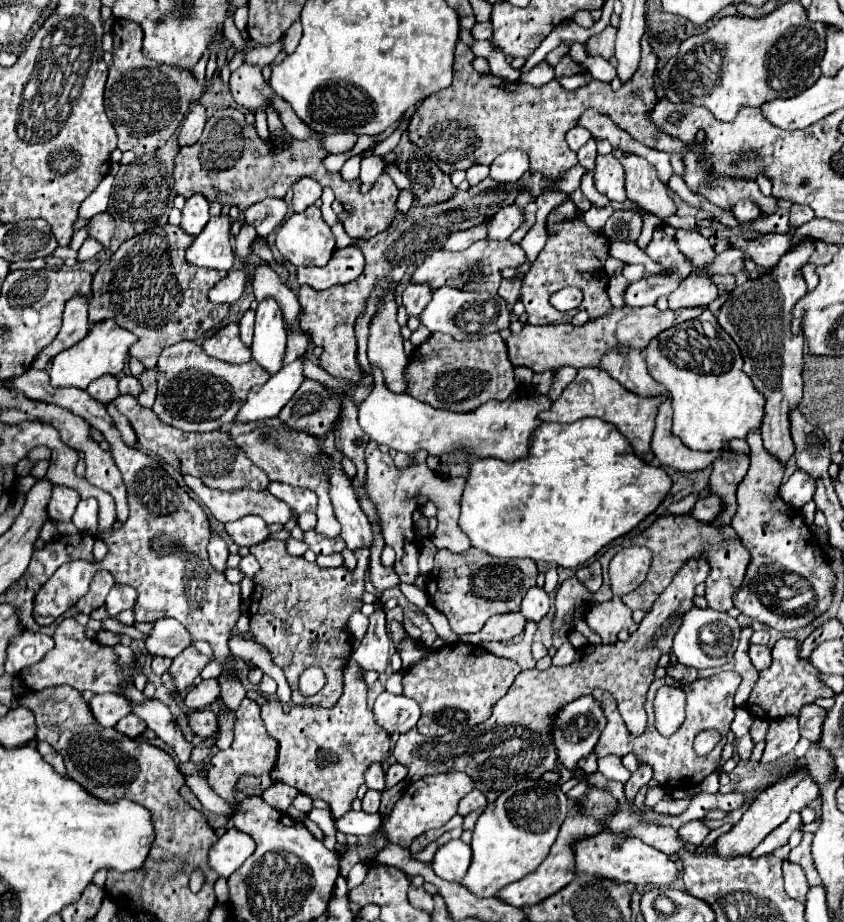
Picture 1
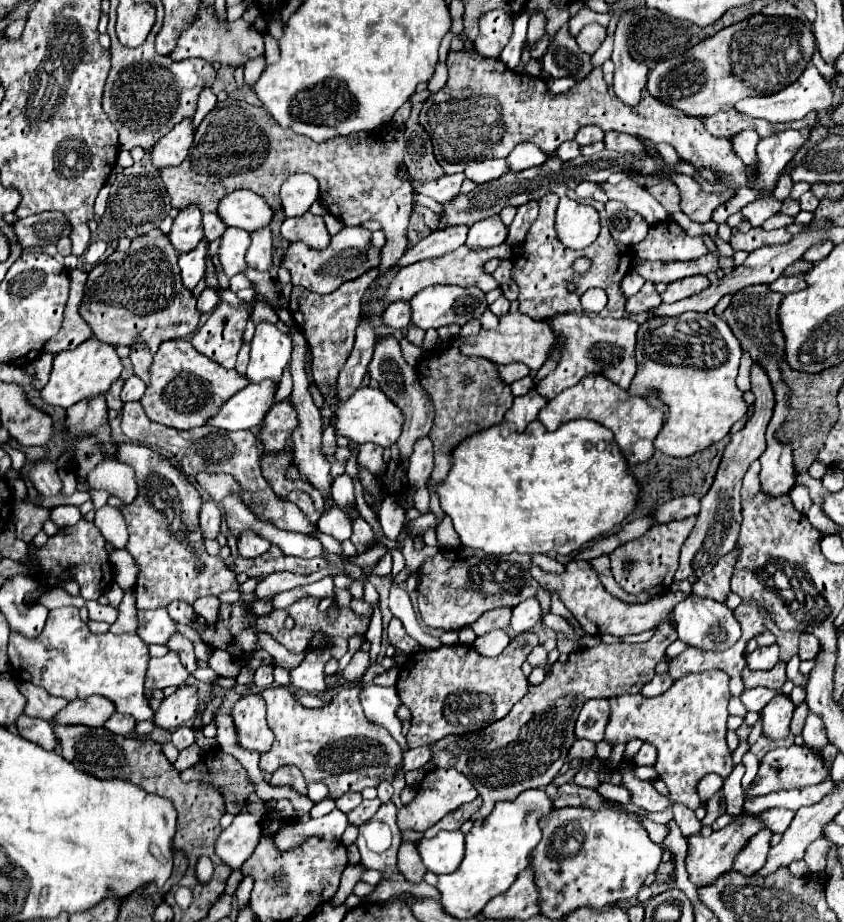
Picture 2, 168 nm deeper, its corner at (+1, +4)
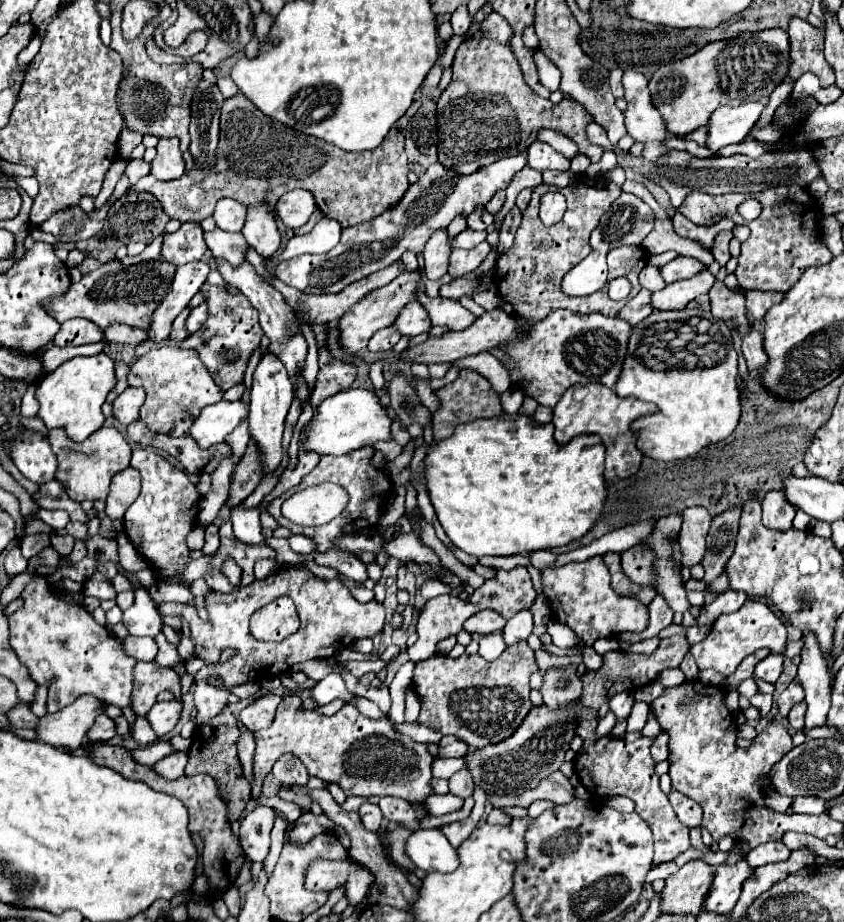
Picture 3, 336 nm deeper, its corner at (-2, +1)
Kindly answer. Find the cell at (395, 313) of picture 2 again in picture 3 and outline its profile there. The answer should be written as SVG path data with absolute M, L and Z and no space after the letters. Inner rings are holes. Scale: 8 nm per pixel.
M391 325L391 327L385 327L385 329L377 331L377 333L371 337L367 349L369 349L369 351L389 351L399 339L401 339L401 333L397 331L397 327Z

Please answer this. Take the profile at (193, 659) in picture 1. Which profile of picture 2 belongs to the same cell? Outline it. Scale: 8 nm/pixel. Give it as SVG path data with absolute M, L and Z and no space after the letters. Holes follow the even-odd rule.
M168 652L162 658L150 658L144 680L144 694L150 700L154 690L164 690L166 686L182 686L188 676L190 674L180 664L180 656L176 652Z

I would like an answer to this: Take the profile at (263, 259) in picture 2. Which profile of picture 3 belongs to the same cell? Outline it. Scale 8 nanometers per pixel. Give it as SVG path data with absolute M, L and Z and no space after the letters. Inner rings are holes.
M249 207L249 215L247 215L247 223L241 231L247 239L247 243L265 259L269 259L281 245L281 235L277 231L273 213L263 207Z

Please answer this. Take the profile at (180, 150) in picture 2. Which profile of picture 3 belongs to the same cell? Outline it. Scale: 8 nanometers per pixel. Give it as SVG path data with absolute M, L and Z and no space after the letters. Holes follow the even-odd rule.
M159 139L157 155L151 163L151 175L161 181L177 179L185 173L183 153L179 149L179 139Z

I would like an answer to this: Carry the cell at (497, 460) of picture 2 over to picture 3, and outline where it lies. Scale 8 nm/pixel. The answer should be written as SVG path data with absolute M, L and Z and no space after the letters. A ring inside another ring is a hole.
M501 415L501 417L493 417L493 419L477 419L471 423L465 423L461 427L455 429L455 433L449 439L439 441L425 457L425 479L427 479L427 489L429 489L429 497L431 503L435 507L437 519L443 525L447 537L453 541L455 547L459 547L461 551L475 555L475 557L483 557L483 555L517 555L517 553L533 553L533 551L541 551L541 549L555 549L555 547L565 547L571 541L581 539L585 533L589 533L589 527L593 527L593 523L597 523L597 519L601 519L601 507L605 505L605 495L607 495L607 481L605 481L605 447L601 443L599 435L579 435L573 437L567 445L559 445L553 439L553 425L539 425L535 421L531 421L525 415Z

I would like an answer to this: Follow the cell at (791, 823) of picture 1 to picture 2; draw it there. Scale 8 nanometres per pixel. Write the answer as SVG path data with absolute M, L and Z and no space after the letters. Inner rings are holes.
M766 828L754 834L748 840L748 844L740 850L740 854L734 858L732 870L742 872L744 876L752 876L754 872L758 872L758 868L762 868L762 864L766 862L766 852L770 850L770 836L772 832Z

